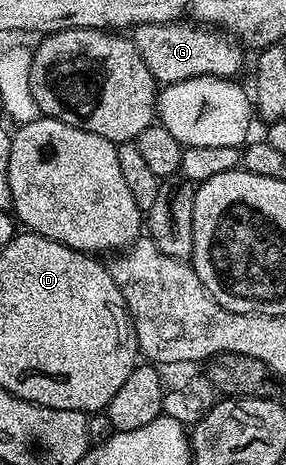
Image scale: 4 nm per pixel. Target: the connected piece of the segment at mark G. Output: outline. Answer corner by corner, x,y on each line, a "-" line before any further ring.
148,23
135,25
132,40
140,59
144,59
148,71
152,71
155,81
171,85
193,77
237,78
242,69
243,46
235,38
213,27
199,27
194,23

